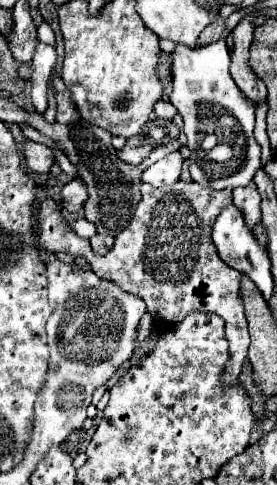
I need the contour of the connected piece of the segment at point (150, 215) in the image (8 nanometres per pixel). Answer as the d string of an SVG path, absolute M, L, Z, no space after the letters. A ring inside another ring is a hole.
M176 181L172 187L160 187L160 189L154 189L146 183L142 183L140 191L142 191L142 201L136 207L134 219L120 235L116 235L114 249L108 251L108 255L100 257L100 255L92 253L88 239L80 239L68 229L68 225L66 225L64 217L58 213L58 207L56 207L52 197L44 199L36 211L38 245L46 251L58 253L64 249L74 257L78 257L78 255L86 257L92 271L98 277L110 279L116 285L120 285L122 291L138 295L140 299L144 299L148 313L154 317L156 323L174 325L180 319L184 319L184 315L190 311L210 311L210 313L220 315L226 321L226 339L230 345L230 361L226 365L224 385L232 385L238 379L240 367L246 359L250 335L248 335L248 325L246 325L244 307L242 307L242 299L240 299L240 273L232 271L230 267L224 267L224 263L220 263L220 257L216 255L216 247L212 243L212 237L210 237L212 225L214 225L216 217L220 215L220 211L226 209L228 205L232 205L232 191L230 189L214 191L210 187L198 187L198 183L192 183L192 181L190 183Z

